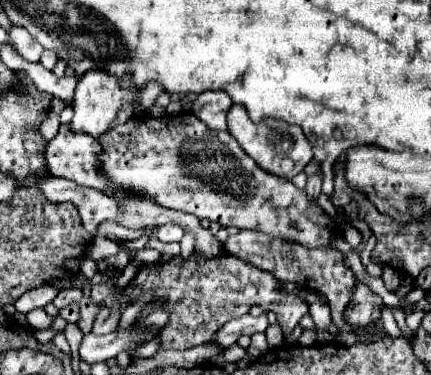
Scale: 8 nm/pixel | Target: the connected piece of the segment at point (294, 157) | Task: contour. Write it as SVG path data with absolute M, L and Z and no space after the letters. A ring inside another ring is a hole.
M233 104L233 108L229 110L229 132L237 138L241 148L259 164L259 168L285 180L291 180L295 174L303 172L303 168L313 158L311 144L301 132L301 128L285 124L283 120L263 120L261 124L253 124L245 108L239 104Z

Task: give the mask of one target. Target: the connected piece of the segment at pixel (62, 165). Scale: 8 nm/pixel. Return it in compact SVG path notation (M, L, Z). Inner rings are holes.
M61 124L57 136L45 146L47 172L83 186L117 192L97 176L97 148L97 140L85 134L75 134L67 124Z

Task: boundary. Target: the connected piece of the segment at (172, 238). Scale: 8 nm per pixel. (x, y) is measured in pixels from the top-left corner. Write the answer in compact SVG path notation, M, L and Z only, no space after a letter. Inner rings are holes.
M163 224L159 226L157 240L161 242L179 242L183 238L183 228L177 224Z

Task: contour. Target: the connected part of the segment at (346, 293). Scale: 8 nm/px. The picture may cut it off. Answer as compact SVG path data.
M241 230L239 234L229 236L225 240L225 248L229 254L233 254L245 262L249 262L261 270L273 272L273 276L277 280L301 284L301 278L309 278L311 282L315 282L319 292L327 292L327 302L333 306L333 324L339 328L341 308L347 304L347 300L351 296L351 288L355 284L355 276L343 264L343 254L339 250L335 250L335 248L313 248L311 250L311 248L305 248L301 244L289 242L281 236L269 236L269 234L253 232L253 230Z

